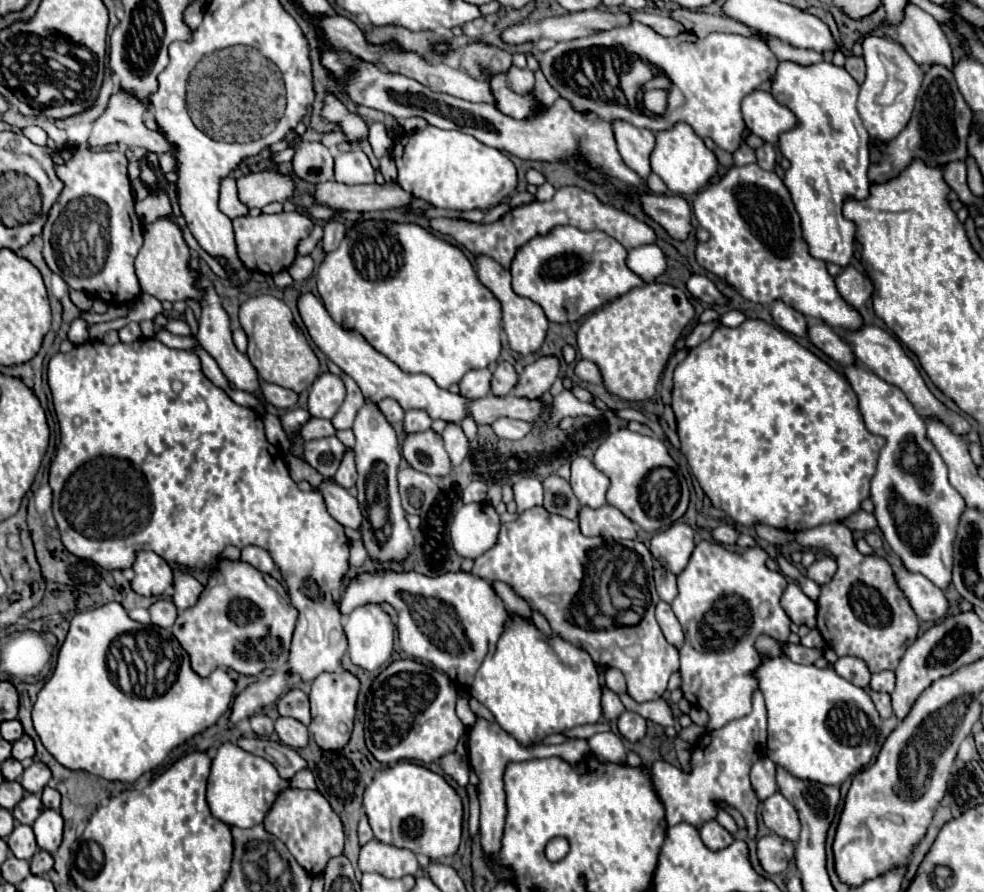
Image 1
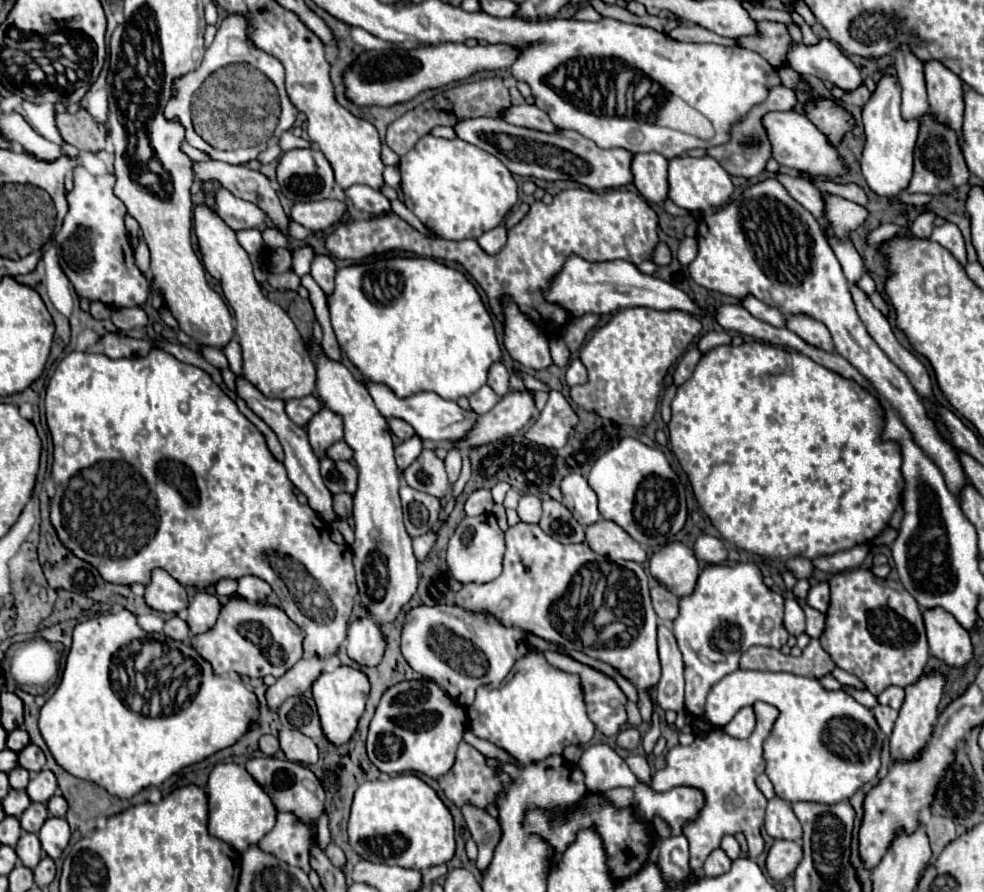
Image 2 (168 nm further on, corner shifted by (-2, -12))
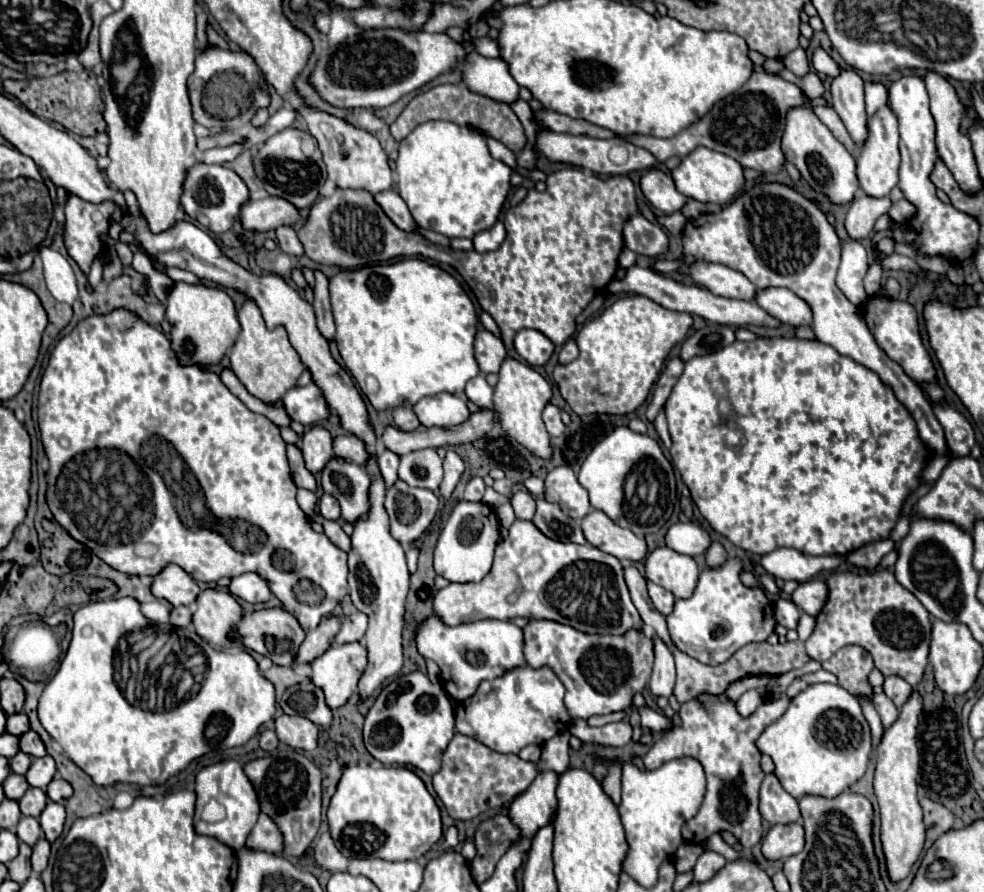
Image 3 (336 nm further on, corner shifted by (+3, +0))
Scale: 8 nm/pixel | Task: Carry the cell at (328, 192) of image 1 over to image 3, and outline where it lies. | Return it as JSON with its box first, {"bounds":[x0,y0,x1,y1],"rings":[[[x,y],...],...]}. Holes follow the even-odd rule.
{"bounds":[239,196,301,232],"rings":[[[267,196],[265,200],[249,200],[241,206],[239,220],[243,230],[269,232],[279,226],[293,226],[301,220],[301,214],[287,200],[277,200],[277,196]]]}

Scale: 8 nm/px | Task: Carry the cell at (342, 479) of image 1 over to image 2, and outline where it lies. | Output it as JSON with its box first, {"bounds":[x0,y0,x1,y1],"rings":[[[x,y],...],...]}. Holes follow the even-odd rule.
{"bounds":[334,494,352,520],"rings":[[[336,494],[334,496],[334,512],[338,512],[338,516],[342,520],[346,520],[352,514],[352,494]]]}

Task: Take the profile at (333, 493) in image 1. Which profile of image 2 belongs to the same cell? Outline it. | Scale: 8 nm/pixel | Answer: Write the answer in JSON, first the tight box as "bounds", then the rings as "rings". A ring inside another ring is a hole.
{"bounds":[236,376,340,524],"rings":[[[236,376],[236,394],[246,402],[246,406],[254,412],[254,414],[258,414],[272,430],[274,430],[274,434],[278,436],[278,440],[280,440],[280,444],[282,444],[282,448],[284,448],[284,454],[286,454],[286,458],[284,458],[284,466],[286,466],[286,470],[288,470],[288,478],[292,480],[292,484],[300,490],[300,492],[304,492],[304,496],[308,498],[308,504],[310,504],[310,508],[314,510],[314,512],[318,512],[320,516],[322,516],[322,520],[326,520],[328,524],[330,522],[334,522],[334,520],[340,520],[338,518],[338,514],[334,512],[334,508],[332,508],[332,494],[330,494],[330,490],[324,486],[324,482],[322,482],[322,476],[320,476],[320,466],[318,466],[318,456],[316,456],[316,452],[314,452],[314,448],[312,448],[312,444],[310,444],[310,440],[308,440],[308,434],[306,434],[306,430],[302,428],[302,426],[296,426],[288,416],[286,416],[286,412],[284,412],[284,400],[270,400],[270,398],[266,398],[254,384],[250,384],[244,376]]]}

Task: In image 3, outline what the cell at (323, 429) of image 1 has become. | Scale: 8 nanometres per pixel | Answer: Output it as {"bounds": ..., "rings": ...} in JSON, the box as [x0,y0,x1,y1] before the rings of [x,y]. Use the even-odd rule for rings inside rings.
{"bounds":[333,436,369,464],"rings":[[[337,436],[333,440],[333,450],[339,458],[345,458],[345,460],[351,460],[355,464],[367,464],[369,460],[369,452],[365,448],[365,442],[357,436]]]}

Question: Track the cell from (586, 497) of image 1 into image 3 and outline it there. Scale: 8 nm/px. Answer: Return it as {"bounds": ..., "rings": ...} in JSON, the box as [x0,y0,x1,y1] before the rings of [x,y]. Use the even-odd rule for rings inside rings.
{"bounds":[545,466,591,518],"rings":[[[569,466],[553,468],[545,478],[545,500],[555,500],[563,506],[567,516],[583,518],[591,510],[587,490],[579,484],[575,472]]]}

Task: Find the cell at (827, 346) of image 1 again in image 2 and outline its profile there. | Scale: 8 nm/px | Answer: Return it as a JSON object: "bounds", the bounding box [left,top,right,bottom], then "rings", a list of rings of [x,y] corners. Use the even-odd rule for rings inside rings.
{"bounds":[786,316,834,352],"rings":[[[790,316],[788,322],[786,322],[786,328],[796,332],[806,344],[820,348],[824,352],[834,352],[832,336],[822,322],[808,318],[808,316]]]}

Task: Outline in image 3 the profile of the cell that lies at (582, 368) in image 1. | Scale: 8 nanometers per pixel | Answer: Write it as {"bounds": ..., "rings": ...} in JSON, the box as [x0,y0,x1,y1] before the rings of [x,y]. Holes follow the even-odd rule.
{"bounds":[559,340,579,364],"rings":[[[567,340],[565,346],[563,346],[561,352],[559,352],[559,362],[561,362],[561,364],[567,364],[567,362],[575,360],[577,356],[579,356],[579,350],[577,350],[575,340]]]}

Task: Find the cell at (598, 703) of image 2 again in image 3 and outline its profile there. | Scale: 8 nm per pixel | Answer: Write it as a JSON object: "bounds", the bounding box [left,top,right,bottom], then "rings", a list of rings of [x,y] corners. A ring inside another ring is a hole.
{"bounds":[523,620,653,718],"rings":[[[529,620],[523,628],[525,636],[525,660],[531,668],[549,666],[565,686],[565,708],[571,718],[583,718],[595,714],[609,714],[631,706],[633,696],[647,686],[653,668],[653,640],[643,630],[627,630],[621,636],[611,634],[585,634],[573,626],[553,620]]]}

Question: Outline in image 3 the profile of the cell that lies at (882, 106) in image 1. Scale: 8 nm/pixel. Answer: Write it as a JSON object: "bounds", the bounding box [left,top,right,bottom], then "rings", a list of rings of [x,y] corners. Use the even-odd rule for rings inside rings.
{"bounds":[857,106,899,198],"rings":[[[883,106],[875,112],[875,116],[869,118],[867,126],[869,126],[869,138],[857,158],[857,178],[859,178],[859,184],[867,196],[883,198],[883,196],[889,196],[889,192],[899,182],[899,176],[897,176],[897,170],[899,170],[897,116],[893,116],[893,110],[889,106]]]}

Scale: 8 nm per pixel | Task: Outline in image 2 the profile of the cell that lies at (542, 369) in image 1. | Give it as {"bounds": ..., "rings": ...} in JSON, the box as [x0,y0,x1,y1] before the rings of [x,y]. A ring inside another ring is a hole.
{"bounds":[458,390,536,450],"rings":[[[514,390],[500,398],[500,402],[486,414],[478,418],[474,430],[458,444],[460,450],[468,450],[474,446],[482,446],[494,442],[502,436],[510,436],[526,424],[532,422],[536,414],[534,392],[532,390]]]}

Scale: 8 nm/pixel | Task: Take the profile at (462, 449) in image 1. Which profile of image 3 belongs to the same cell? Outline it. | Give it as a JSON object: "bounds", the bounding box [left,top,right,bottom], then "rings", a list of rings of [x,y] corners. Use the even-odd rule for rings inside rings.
{"bounds":[441,450,465,500],"rings":[[[449,450],[445,460],[443,460],[443,470],[445,470],[445,476],[443,476],[443,482],[441,482],[441,496],[445,500],[449,500],[457,482],[459,482],[459,478],[461,478],[461,474],[463,474],[463,470],[465,470],[463,460],[455,452]]]}

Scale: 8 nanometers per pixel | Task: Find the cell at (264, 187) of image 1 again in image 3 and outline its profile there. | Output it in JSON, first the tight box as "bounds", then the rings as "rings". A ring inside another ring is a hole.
{"bounds":[179,164,249,234],"rings":[[[195,164],[193,168],[187,170],[187,178],[183,182],[183,194],[179,198],[179,204],[187,216],[195,218],[207,230],[221,234],[233,226],[241,204],[245,204],[247,200],[249,200],[247,186],[231,168],[219,166],[219,164]]]}

